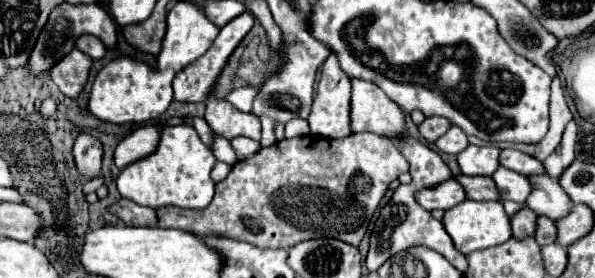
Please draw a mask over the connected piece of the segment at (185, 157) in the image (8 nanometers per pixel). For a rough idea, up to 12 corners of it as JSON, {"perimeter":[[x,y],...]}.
{"perimeter":[[168,126],[128,164],[118,192],[140,206],[204,210],[212,150]]}

